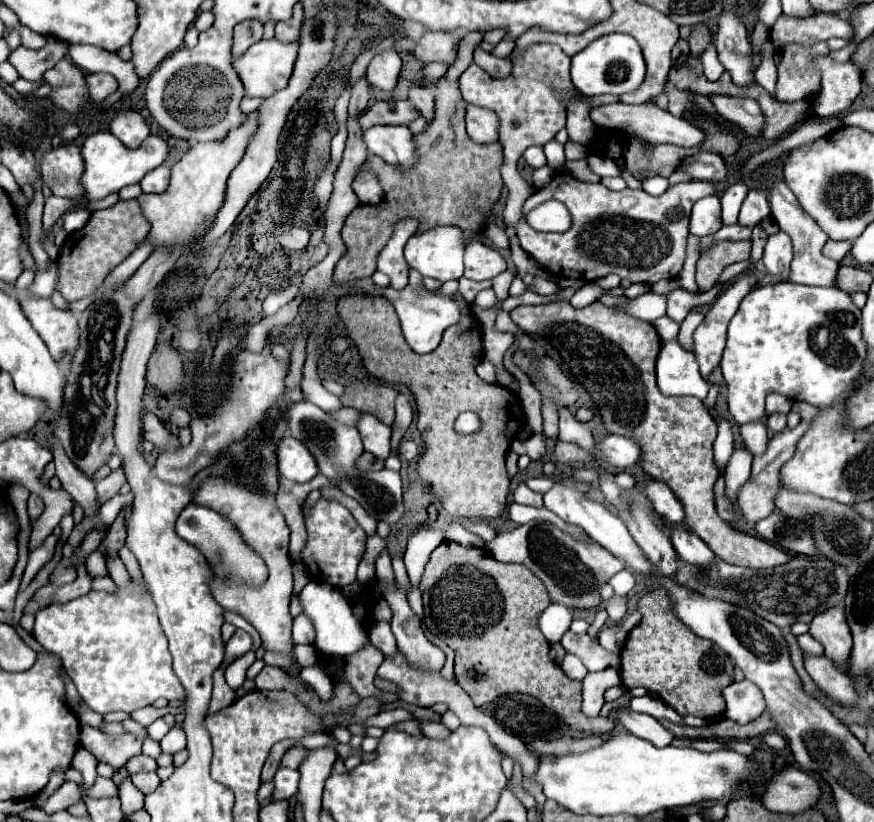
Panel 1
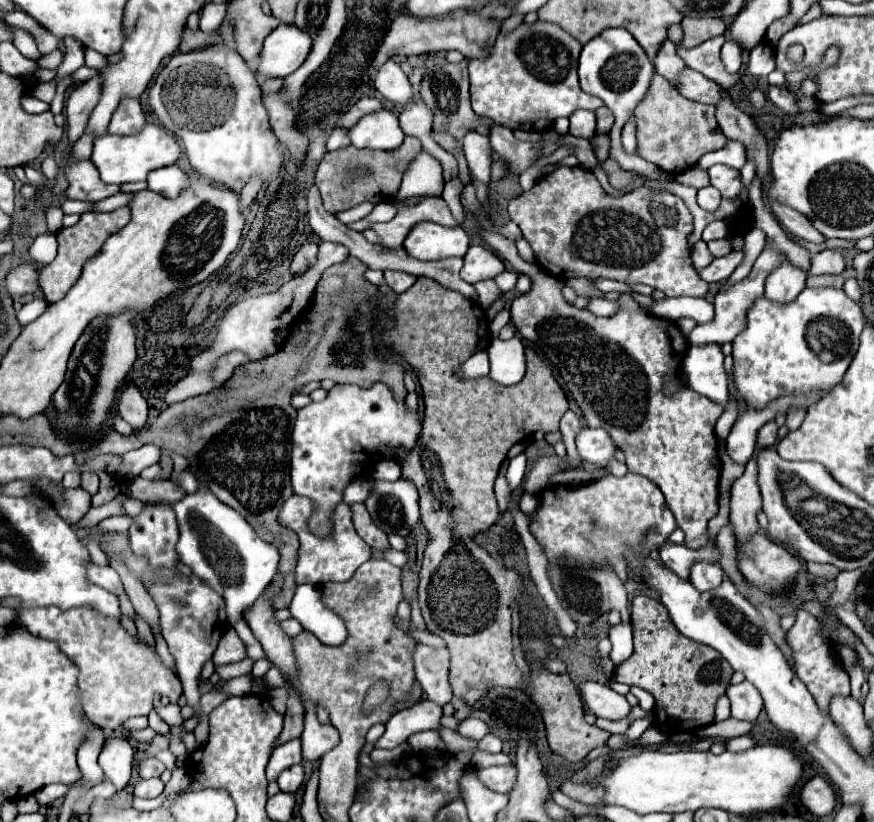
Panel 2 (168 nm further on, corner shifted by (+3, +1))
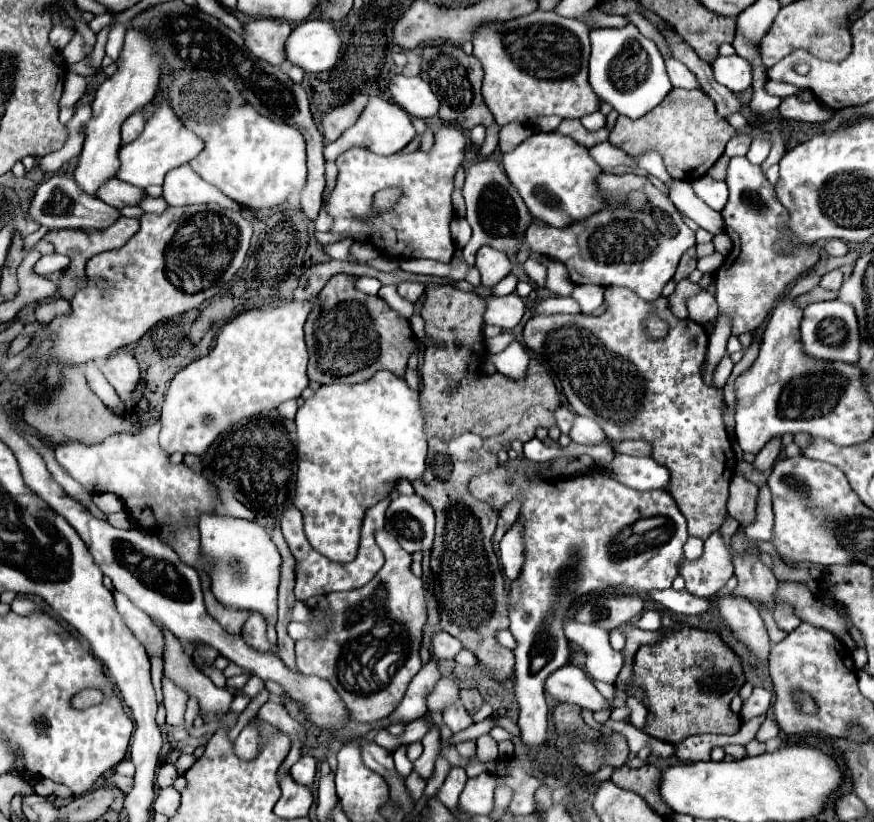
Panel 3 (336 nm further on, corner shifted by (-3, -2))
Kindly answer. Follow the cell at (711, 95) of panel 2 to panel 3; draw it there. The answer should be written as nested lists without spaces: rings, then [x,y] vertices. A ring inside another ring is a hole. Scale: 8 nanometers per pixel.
[[[667,57],[665,65],[667,65],[667,73],[669,73],[669,79],[671,79],[673,87],[699,89],[699,83],[695,81],[695,75],[681,61],[675,61],[673,57]]]

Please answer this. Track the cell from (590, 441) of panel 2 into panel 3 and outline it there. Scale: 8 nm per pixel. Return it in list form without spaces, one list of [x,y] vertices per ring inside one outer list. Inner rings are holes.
[[[575,415],[575,423],[569,431],[569,437],[575,443],[583,443],[583,445],[599,445],[605,439],[603,429],[595,423],[595,419],[583,417],[583,415]]]

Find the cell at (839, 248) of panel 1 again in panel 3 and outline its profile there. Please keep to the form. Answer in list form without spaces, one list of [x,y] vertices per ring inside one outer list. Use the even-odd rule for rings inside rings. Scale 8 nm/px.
[[[835,269],[835,271],[829,271],[827,275],[823,275],[819,285],[821,285],[823,289],[831,289],[831,291],[837,291],[837,289],[841,287],[841,283],[843,283],[843,273]]]

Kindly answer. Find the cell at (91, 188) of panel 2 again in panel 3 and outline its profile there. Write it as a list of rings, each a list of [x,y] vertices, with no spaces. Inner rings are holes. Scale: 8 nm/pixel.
[[[115,177],[115,179],[107,181],[107,185],[99,187],[97,197],[101,201],[105,201],[107,205],[121,209],[121,207],[127,207],[127,205],[139,205],[145,197],[145,191],[135,187],[135,185],[127,185],[125,181],[119,181]]]

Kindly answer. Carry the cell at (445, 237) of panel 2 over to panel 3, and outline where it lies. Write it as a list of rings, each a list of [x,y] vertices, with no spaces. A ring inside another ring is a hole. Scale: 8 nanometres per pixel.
[[[443,123],[441,129],[435,133],[435,143],[429,151],[413,151],[413,153],[395,153],[389,157],[381,157],[371,153],[365,147],[351,147],[343,155],[337,157],[337,187],[333,189],[329,201],[323,205],[323,209],[333,217],[331,233],[349,237],[349,239],[369,239],[375,249],[379,249],[381,255],[397,261],[397,257],[405,259],[433,259],[439,263],[449,263],[455,253],[455,241],[451,239],[449,223],[455,217],[455,209],[449,207],[451,193],[455,191],[455,173],[465,163],[465,145],[467,137],[461,131],[461,127]],[[397,187],[403,195],[397,201],[395,207],[387,211],[379,211],[373,207],[373,195],[379,189]]]

